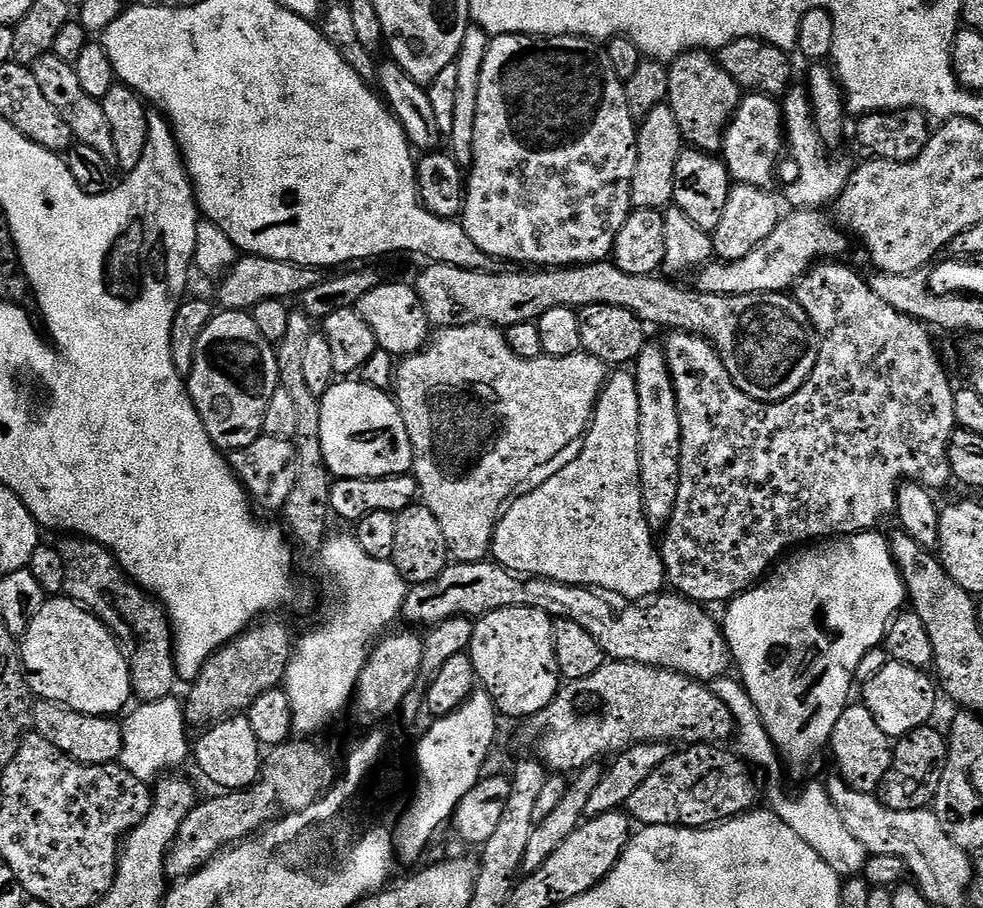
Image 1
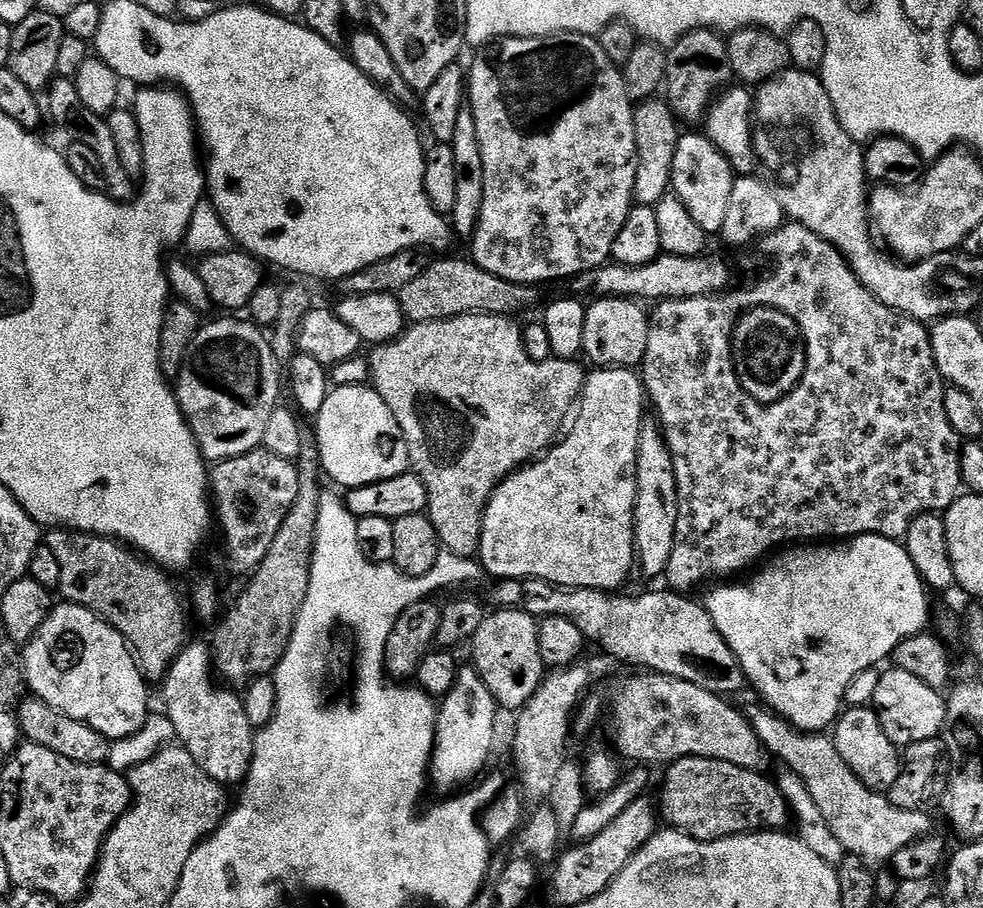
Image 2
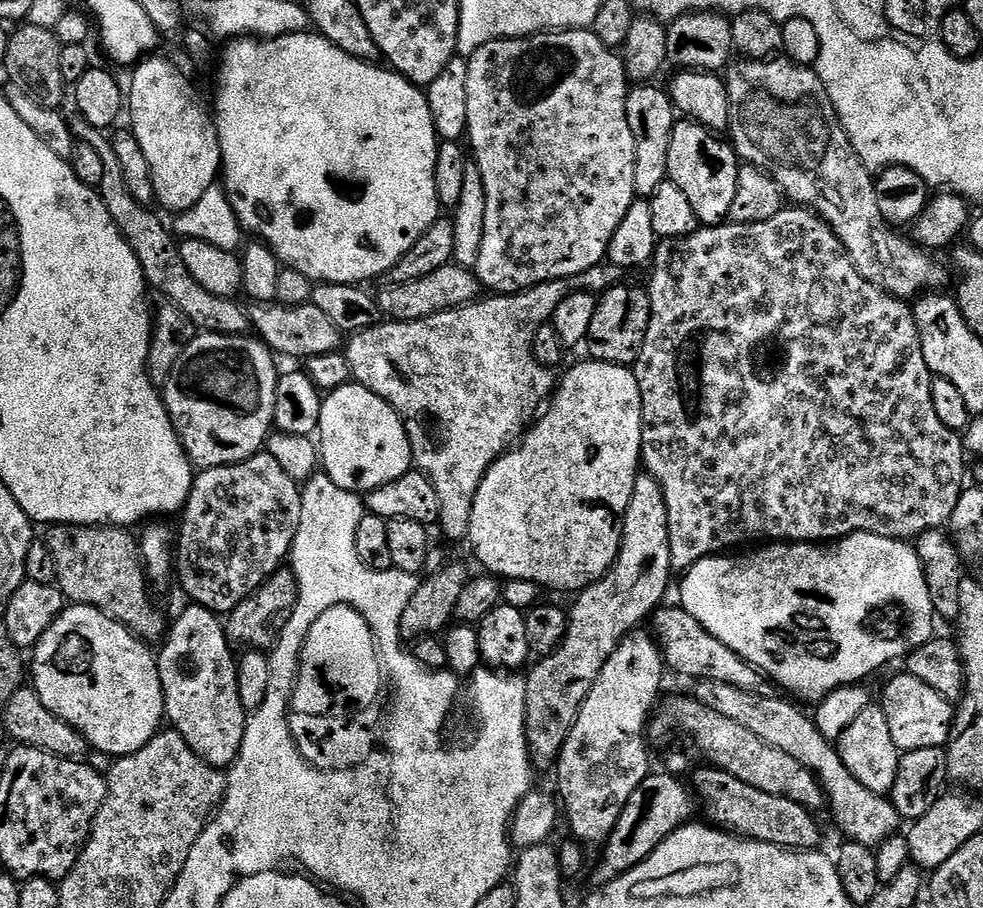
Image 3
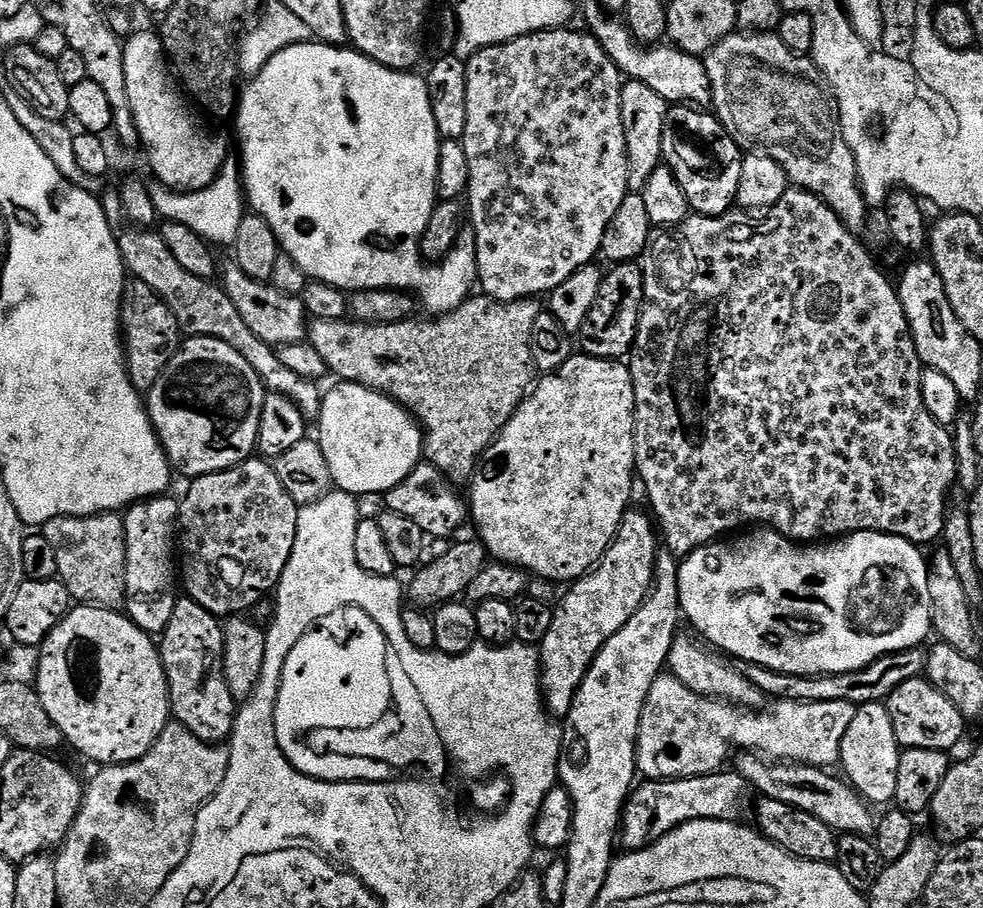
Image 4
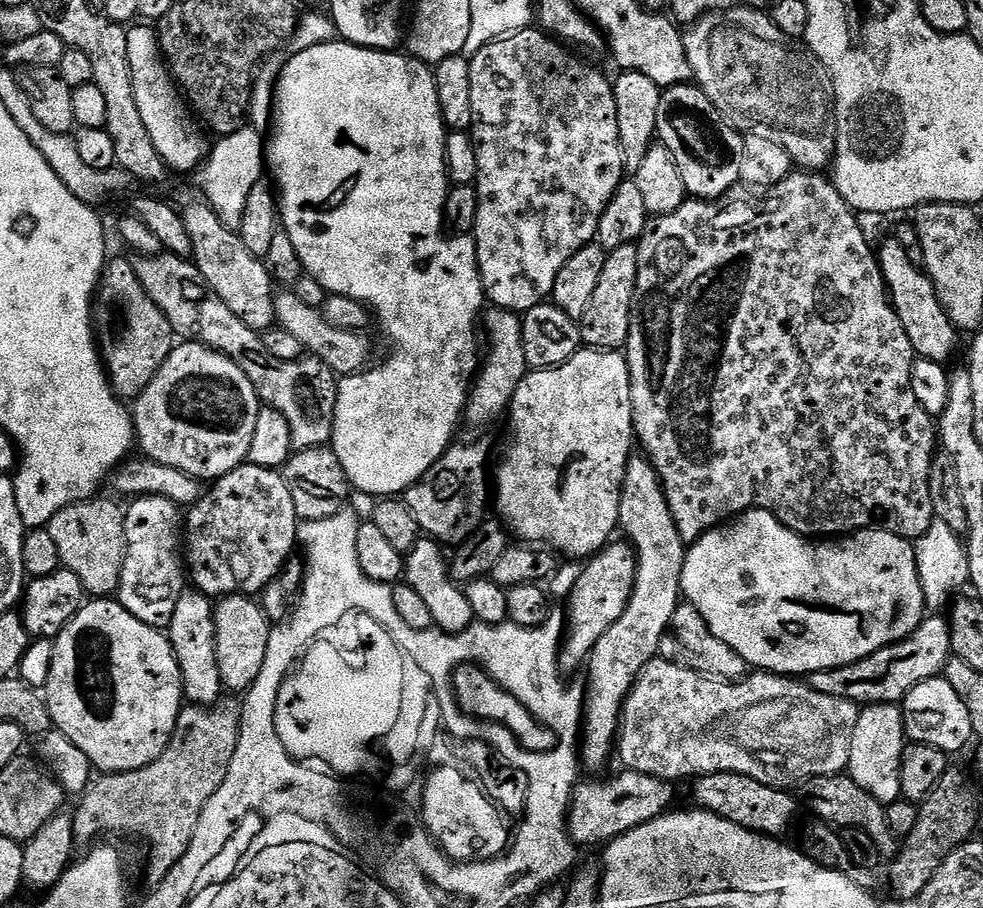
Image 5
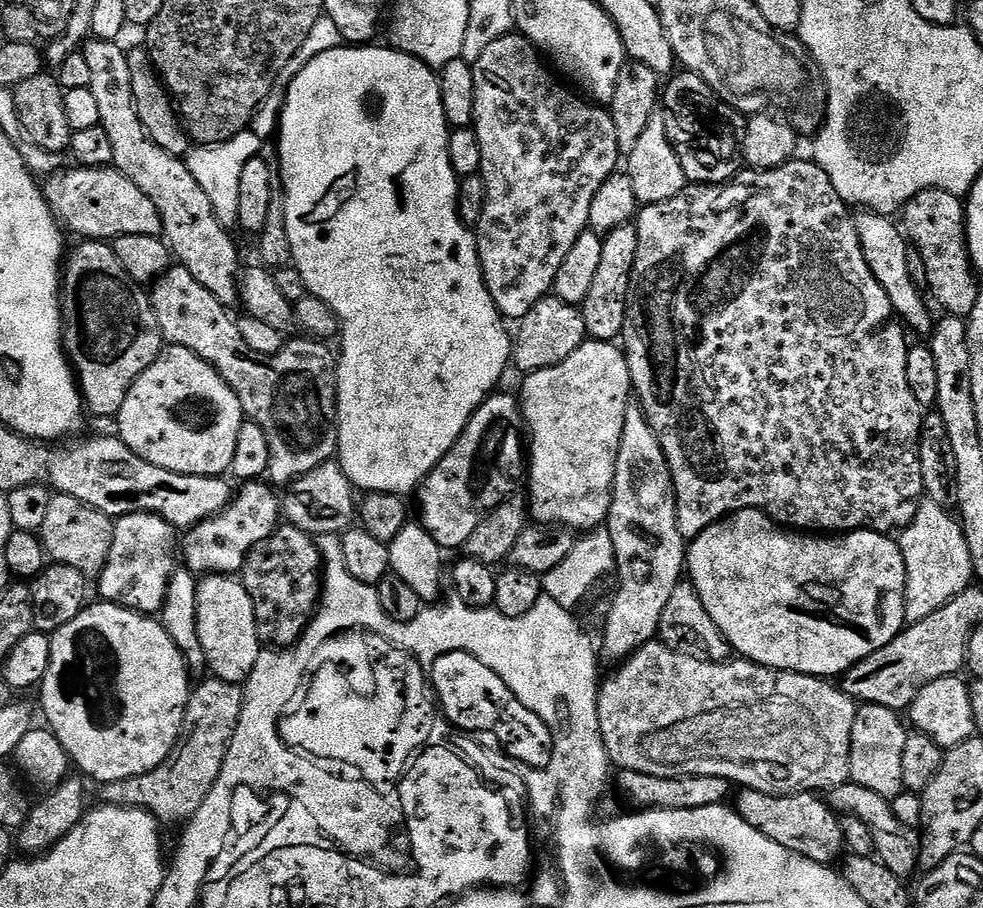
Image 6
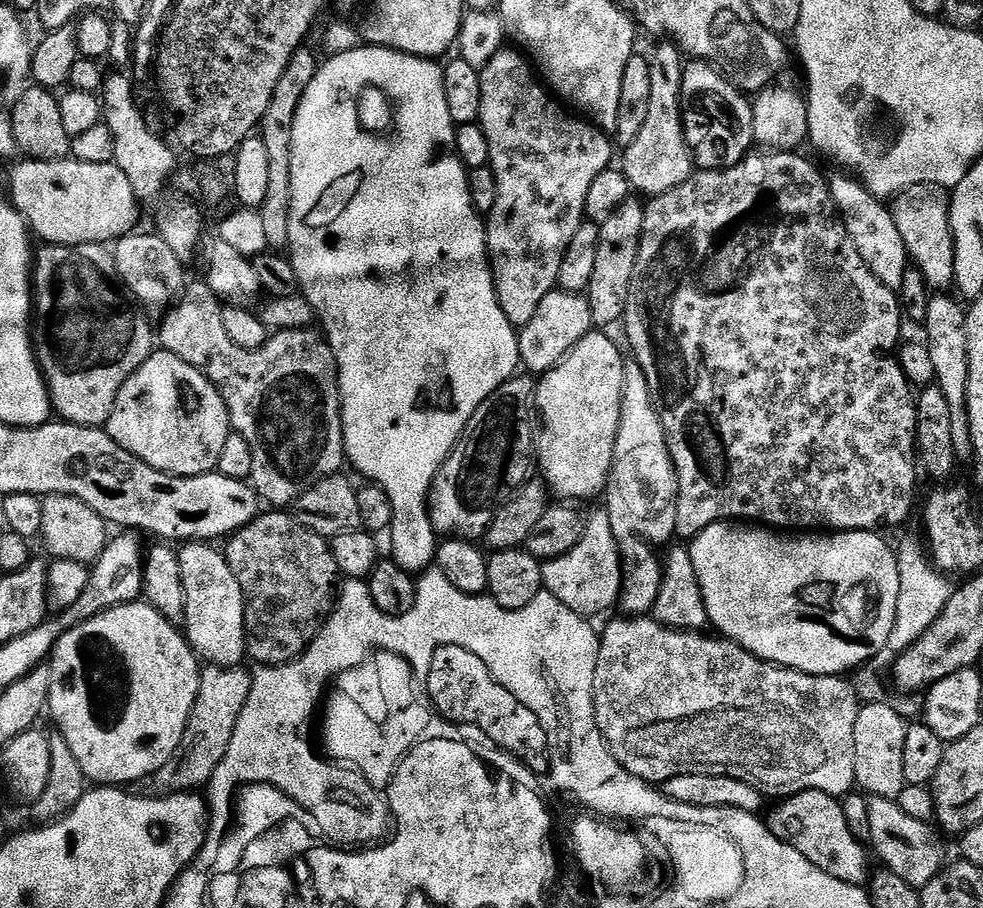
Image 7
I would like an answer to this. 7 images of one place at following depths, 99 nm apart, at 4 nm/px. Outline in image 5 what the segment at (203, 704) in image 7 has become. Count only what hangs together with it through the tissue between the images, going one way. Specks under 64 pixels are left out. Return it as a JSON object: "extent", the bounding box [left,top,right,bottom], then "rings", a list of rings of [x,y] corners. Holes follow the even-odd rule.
{"extent":[72,702,240,886],"rings":[[[217,702],[211,706],[185,706],[181,708],[178,714],[176,729],[170,738],[170,742],[166,746],[166,750],[157,760],[150,762],[150,766],[142,766],[133,772],[104,774],[99,777],[101,780],[99,780],[99,778],[93,779],[91,783],[89,783],[88,789],[79,797],[80,805],[77,806],[76,812],[74,811],[74,815],[72,816],[73,832],[76,835],[77,841],[84,842],[84,840],[92,840],[88,842],[96,842],[101,838],[112,838],[108,836],[137,836],[138,839],[145,840],[145,842],[148,843],[149,885],[155,886],[161,884],[166,878],[166,874],[170,874],[170,870],[174,870],[176,863],[186,854],[186,850],[194,838],[194,830],[198,826],[198,818],[203,814],[206,802],[210,802],[210,798],[214,798],[218,786],[222,786],[222,782],[230,770],[230,762],[234,758],[234,750],[238,746],[240,709],[235,703],[233,705],[224,703],[225,702]]]}

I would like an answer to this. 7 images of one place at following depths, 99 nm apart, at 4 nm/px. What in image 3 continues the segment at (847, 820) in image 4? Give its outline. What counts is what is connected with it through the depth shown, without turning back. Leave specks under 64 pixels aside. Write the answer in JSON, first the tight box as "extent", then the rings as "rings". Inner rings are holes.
{"extent":[664,696,826,814],"rings":[[[684,696],[678,697],[676,700],[676,704],[670,705],[669,708],[665,710],[664,724],[668,728],[672,728],[675,726],[675,724],[677,724],[677,726],[680,727],[686,735],[692,736],[693,742],[696,743],[702,751],[704,751],[704,756],[706,759],[708,759],[705,761],[707,761],[709,765],[720,768],[726,774],[734,774],[734,778],[740,779],[741,782],[747,782],[747,784],[749,784],[750,786],[755,786],[757,790],[763,790],[765,794],[774,794],[778,798],[790,798],[790,802],[798,802],[803,806],[803,808],[807,808],[808,811],[813,814],[819,813],[818,810],[820,807],[822,809],[825,807],[826,797],[824,794],[823,786],[819,783],[819,781],[816,779],[816,776],[811,772],[811,770],[807,769],[806,766],[801,764],[801,762],[798,762],[797,759],[790,758],[790,756],[785,753],[785,751],[778,750],[775,749],[774,746],[767,745],[766,742],[761,740],[761,738],[758,738],[758,735],[752,734],[750,730],[745,728],[745,726],[740,726],[738,723],[734,722],[733,719],[726,718],[725,715],[718,714],[717,711],[708,709],[706,705],[700,704],[699,701],[697,701],[695,698],[689,698],[689,700],[687,700],[687,698]]]}

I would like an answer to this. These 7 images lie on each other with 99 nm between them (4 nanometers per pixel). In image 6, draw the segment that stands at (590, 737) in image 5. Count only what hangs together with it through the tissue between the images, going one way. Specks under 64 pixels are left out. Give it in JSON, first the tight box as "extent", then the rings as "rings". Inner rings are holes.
{"extent":[602,406,686,662],"rings":[[[629,406],[626,410],[626,422],[622,430],[622,442],[618,450],[618,462],[616,463],[616,473],[614,474],[614,486],[612,487],[612,505],[608,511],[608,519],[606,527],[613,539],[614,554],[616,555],[615,571],[620,574],[620,585],[616,588],[616,597],[612,600],[612,605],[608,608],[608,617],[604,620],[604,648],[602,644],[602,652],[609,656],[615,662],[623,662],[636,652],[640,647],[657,639],[660,631],[660,623],[662,622],[662,610],[666,610],[666,602],[670,602],[670,594],[674,594],[674,586],[678,586],[682,582],[682,577],[686,572],[686,541],[683,534],[678,530],[678,522],[680,519],[676,517],[676,491],[674,490],[674,482],[670,474],[670,466],[664,457],[662,446],[658,442],[658,438],[654,434],[654,430],[650,426],[650,422],[644,416],[643,408],[639,406]]]}

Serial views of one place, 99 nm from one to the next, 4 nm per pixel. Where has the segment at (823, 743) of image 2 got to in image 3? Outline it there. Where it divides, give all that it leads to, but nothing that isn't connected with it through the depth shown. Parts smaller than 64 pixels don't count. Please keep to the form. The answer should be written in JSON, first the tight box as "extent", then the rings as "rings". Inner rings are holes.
{"extent":[693,679,902,846],"rings":[[[708,679],[701,680],[695,683],[695,690],[693,692],[694,698],[699,701],[700,704],[706,705],[708,709],[715,710],[718,714],[723,714],[726,718],[731,718],[734,722],[738,723],[740,726],[745,726],[746,729],[750,730],[752,734],[758,735],[758,738],[761,738],[762,741],[766,742],[767,745],[774,746],[775,749],[783,750],[786,754],[790,756],[790,758],[795,758],[798,762],[801,762],[802,765],[806,766],[807,769],[811,770],[811,772],[816,776],[816,779],[823,786],[824,794],[826,797],[827,807],[830,809],[832,807],[832,820],[837,824],[838,827],[841,828],[842,831],[845,832],[847,839],[854,843],[862,843],[867,844],[869,846],[879,846],[885,839],[890,836],[897,835],[898,829],[896,828],[899,824],[902,824],[902,817],[898,814],[898,810],[894,805],[892,805],[891,799],[888,796],[879,796],[878,794],[874,794],[874,790],[868,790],[866,786],[862,786],[860,782],[856,778],[854,778],[853,774],[850,773],[850,770],[846,768],[846,764],[842,762],[842,758],[840,756],[839,749],[821,732],[818,730],[815,721],[808,715],[808,717],[798,708],[799,705],[796,705],[793,701],[782,700],[780,696],[760,696],[754,695],[752,692],[738,690],[737,687],[730,686],[729,683],[726,682],[718,682],[716,679]]]}

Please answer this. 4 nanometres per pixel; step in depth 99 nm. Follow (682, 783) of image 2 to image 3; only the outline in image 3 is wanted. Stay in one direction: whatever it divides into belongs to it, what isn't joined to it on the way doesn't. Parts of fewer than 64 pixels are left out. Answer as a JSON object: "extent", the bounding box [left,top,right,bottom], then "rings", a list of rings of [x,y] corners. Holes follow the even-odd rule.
{"extent":[691,766,822,852],"rings":[[[703,766],[691,773],[691,787],[695,795],[704,803],[707,823],[721,830],[727,830],[745,840],[757,840],[773,844],[779,848],[791,848],[802,852],[815,852],[820,846],[822,832],[813,813],[790,798],[778,798],[774,794],[765,794],[747,782],[726,774],[715,766]]]}

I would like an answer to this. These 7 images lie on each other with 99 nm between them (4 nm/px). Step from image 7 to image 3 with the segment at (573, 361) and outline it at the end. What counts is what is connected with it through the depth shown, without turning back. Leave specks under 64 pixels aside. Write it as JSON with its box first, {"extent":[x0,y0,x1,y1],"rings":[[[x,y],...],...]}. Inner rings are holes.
{"extent":[466,358,642,594],"rings":[[[584,358],[581,364],[574,365],[561,380],[559,377],[554,388],[554,395],[551,397],[547,408],[543,415],[520,437],[515,447],[505,452],[503,456],[499,456],[486,470],[470,510],[470,530],[466,540],[467,543],[472,543],[472,552],[476,555],[477,562],[484,567],[481,569],[485,573],[503,578],[505,581],[507,581],[506,579],[529,580],[530,583],[541,584],[544,588],[557,588],[560,592],[576,594],[579,593],[580,589],[588,588],[604,577],[611,570],[613,562],[616,561],[620,553],[620,539],[622,538],[626,506],[630,506],[630,494],[634,494],[634,482],[642,468],[640,459],[642,394],[640,393],[636,373],[631,367]]]}

